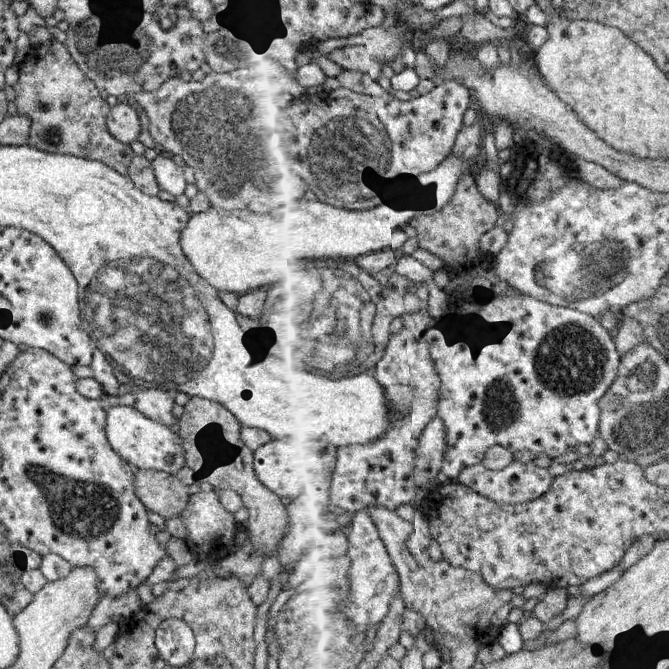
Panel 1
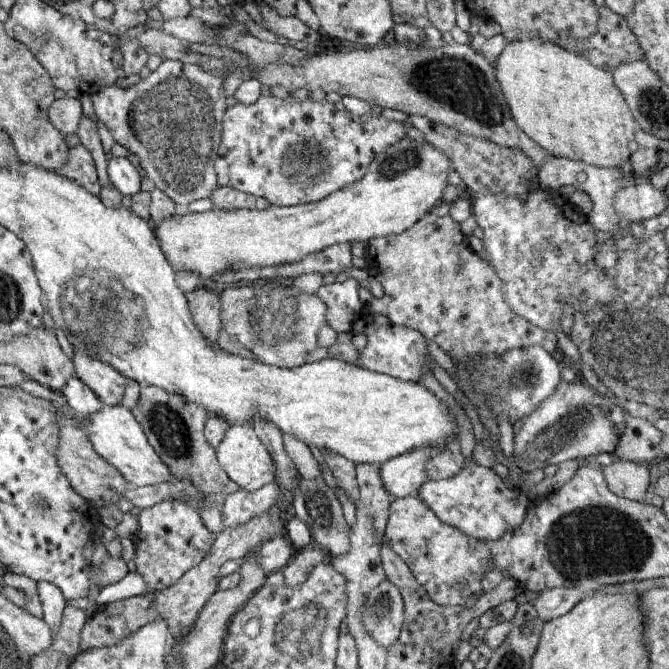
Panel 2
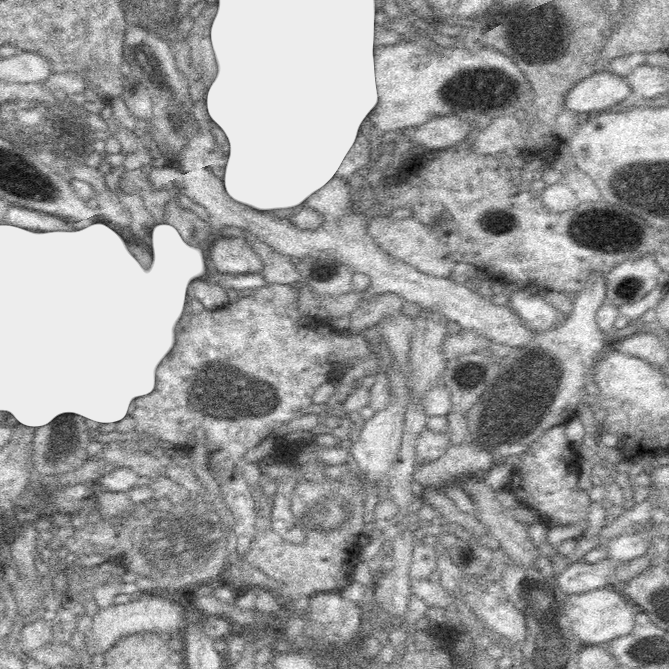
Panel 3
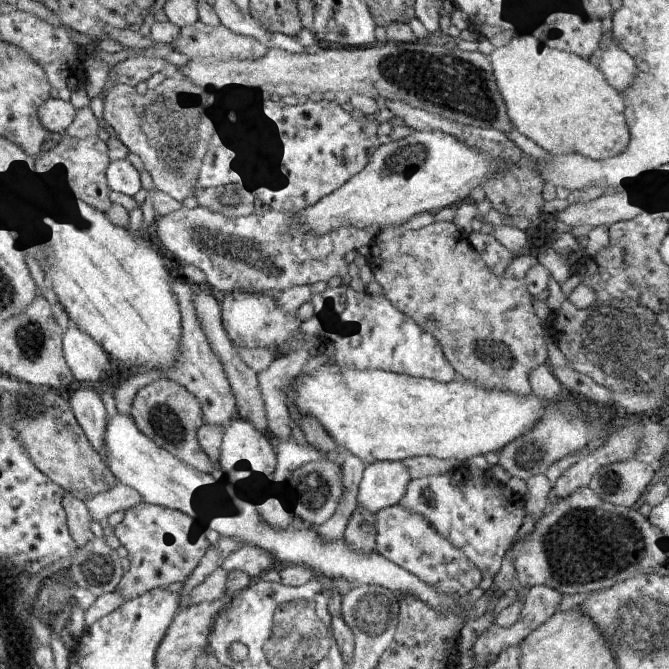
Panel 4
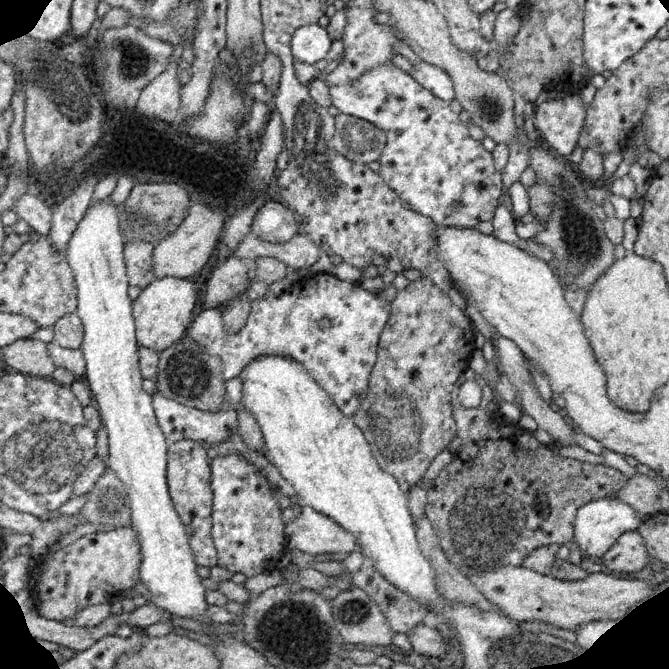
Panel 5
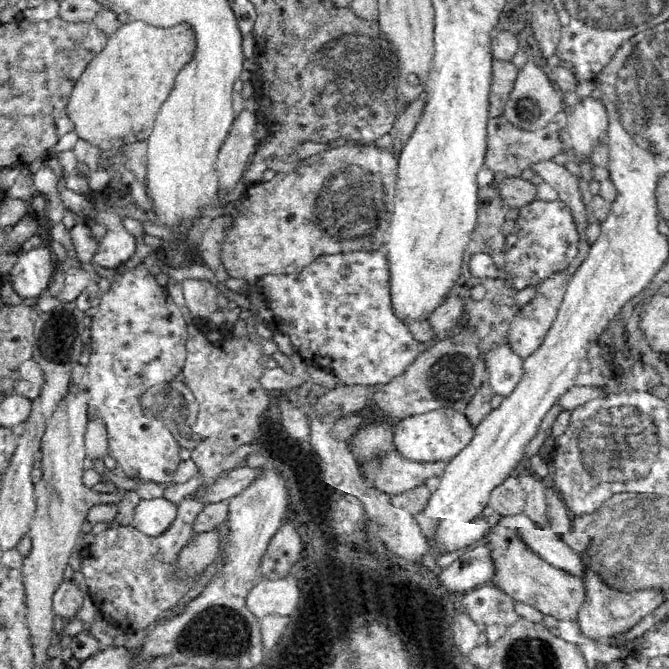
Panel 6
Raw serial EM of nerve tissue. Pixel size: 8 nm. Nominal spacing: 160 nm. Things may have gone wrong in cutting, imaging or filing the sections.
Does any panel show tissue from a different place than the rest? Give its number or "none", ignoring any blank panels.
3

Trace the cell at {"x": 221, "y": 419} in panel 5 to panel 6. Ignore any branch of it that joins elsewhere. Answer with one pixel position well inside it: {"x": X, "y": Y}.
{"x": 505, "y": 368}

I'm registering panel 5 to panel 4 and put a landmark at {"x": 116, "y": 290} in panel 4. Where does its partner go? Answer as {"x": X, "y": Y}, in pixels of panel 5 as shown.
{"x": 219, "y": 104}

